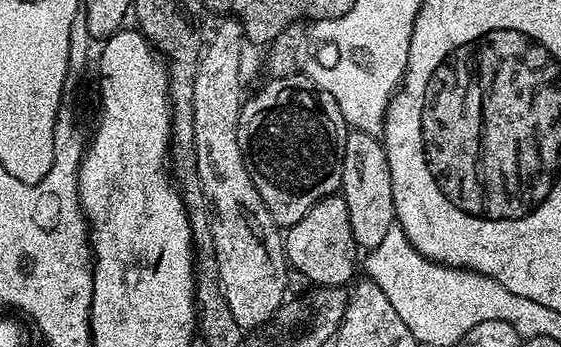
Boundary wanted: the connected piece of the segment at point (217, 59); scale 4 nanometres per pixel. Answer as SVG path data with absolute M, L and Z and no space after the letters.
M224 19L216 29L212 42L203 46L200 55L198 75L194 79L194 143L196 144L196 166L200 181L204 184L204 193L212 211L212 234L214 251L218 263L220 287L228 300L230 315L239 323L241 330L256 331L268 324L285 300L284 288L288 285L290 266L284 256L284 239L281 226L270 215L262 195L254 187L246 171L244 156L238 143L238 123L242 108L240 97L240 60L244 57L246 38L244 28L235 19Z

